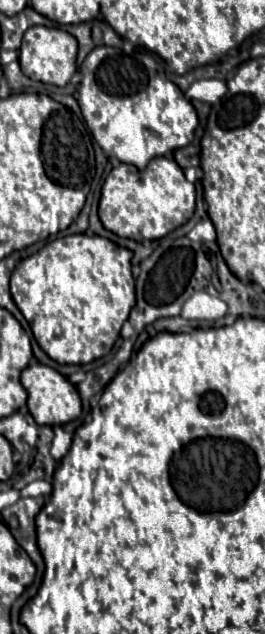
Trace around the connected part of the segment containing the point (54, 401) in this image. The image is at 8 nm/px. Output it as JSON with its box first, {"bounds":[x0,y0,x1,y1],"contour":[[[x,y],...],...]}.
{"bounds":[20,362,80,426],"contour":[[[32,362],[20,376],[22,386],[28,392],[28,410],[34,416],[34,420],[38,424],[46,424],[46,426],[60,426],[66,424],[74,418],[80,416],[80,396],[76,392],[76,386],[72,382],[68,382],[60,372],[56,372],[50,366],[44,366],[40,362]]]}

